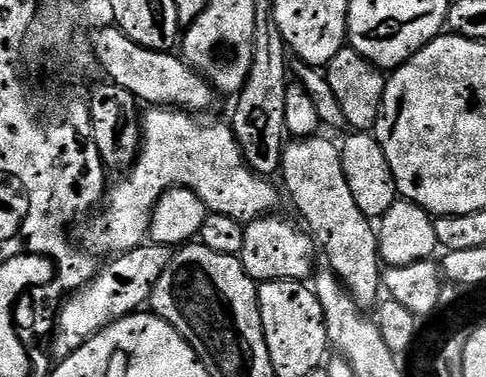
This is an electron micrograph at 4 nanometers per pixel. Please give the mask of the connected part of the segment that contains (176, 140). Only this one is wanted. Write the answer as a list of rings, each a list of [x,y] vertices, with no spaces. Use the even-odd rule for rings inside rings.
[[[154,106],[140,116],[141,125],[141,150],[137,153],[137,160],[128,168],[127,173],[120,176],[117,184],[108,188],[100,208],[101,216],[98,219],[90,218],[89,224],[82,233],[80,242],[84,250],[90,253],[102,253],[101,251],[113,251],[109,253],[124,253],[142,246],[146,242],[151,213],[159,197],[164,191],[170,191],[173,187],[188,187],[195,192],[206,208],[215,213],[223,213],[227,217],[235,217],[241,223],[252,223],[270,213],[276,212],[277,191],[269,184],[266,176],[258,175],[245,163],[243,153],[239,149],[237,139],[233,135],[233,128],[225,123],[200,123],[196,114]]]

